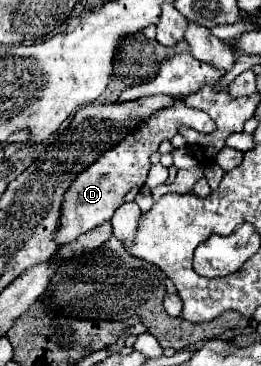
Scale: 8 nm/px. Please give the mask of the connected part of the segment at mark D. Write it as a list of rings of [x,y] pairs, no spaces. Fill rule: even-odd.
[[[176,97],[174,105],[162,109],[162,111],[156,111],[156,115],[150,115],[148,119],[144,119],[130,135],[126,135],[110,151],[102,153],[90,167],[86,167],[70,183],[70,187],[64,193],[64,203],[60,207],[60,223],[58,223],[58,229],[54,233],[54,241],[58,245],[72,243],[80,235],[84,235],[86,231],[90,231],[90,229],[102,225],[104,221],[112,219],[114,211],[120,205],[134,201],[134,197],[138,195],[138,191],[144,185],[148,171],[152,167],[150,155],[154,151],[158,151],[160,141],[172,139],[178,133],[176,131],[178,123],[184,123],[184,125],[196,129],[196,131],[210,131],[212,129],[212,119],[208,119],[208,115],[200,109],[188,109],[184,105],[182,97]]]

